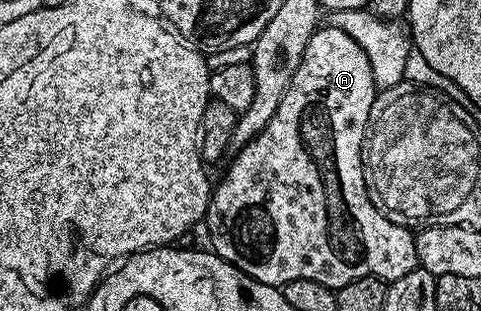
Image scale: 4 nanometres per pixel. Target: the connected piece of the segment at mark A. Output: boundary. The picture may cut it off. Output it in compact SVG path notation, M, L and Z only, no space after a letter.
M334 23L324 24L315 30L309 39L301 63L293 75L277 111L269 123L256 135L253 140L238 150L235 158L230 158L231 166L227 174L211 190L211 202L207 204L205 218L205 233L212 237L215 254L229 263L233 263L245 275L257 279L266 285L281 287L293 279L313 279L313 283L325 283L325 287L337 290L345 287L345 283L353 283L353 279L380 277L382 281L393 282L401 279L401 275L409 275L419 265L419 256L415 246L415 233L408 226L398 225L389 220L375 206L367 188L367 180L363 174L365 164L365 138L371 124L371 108L375 102L377 86L373 67L369 63L369 55L359 46L357 39L349 36L344 29L339 29Z

